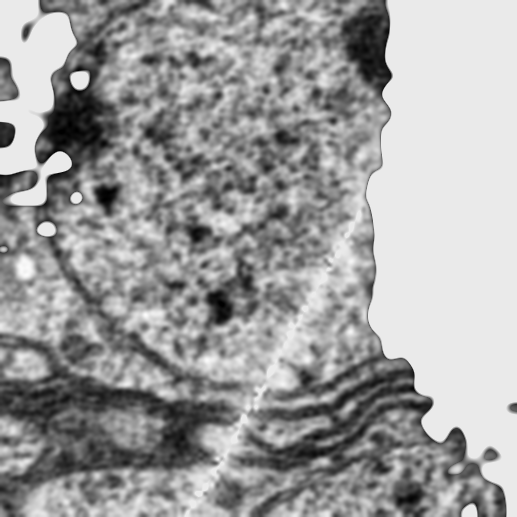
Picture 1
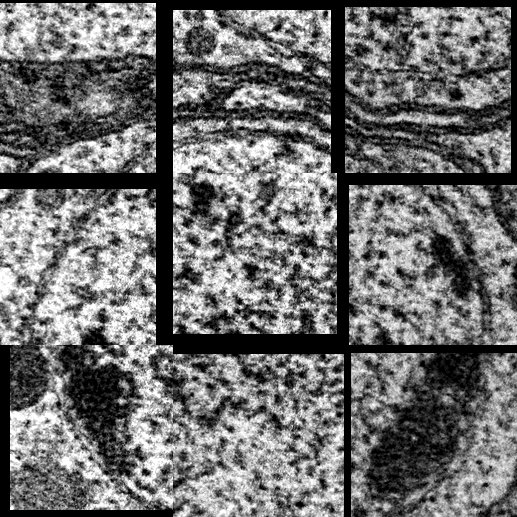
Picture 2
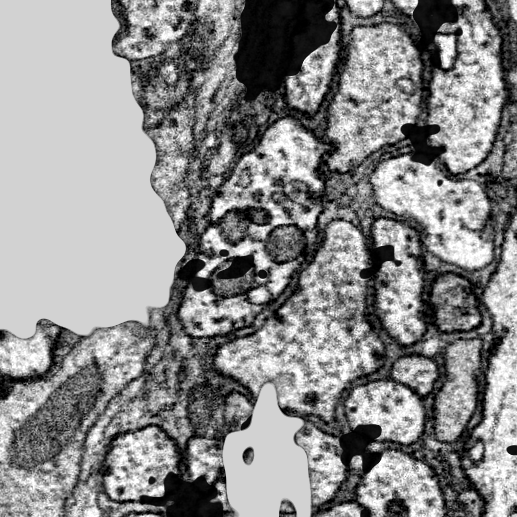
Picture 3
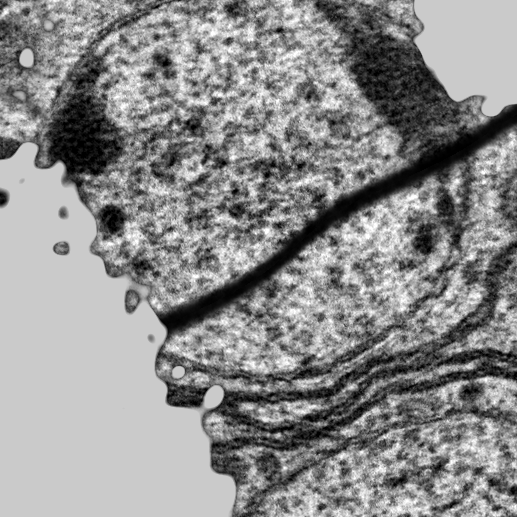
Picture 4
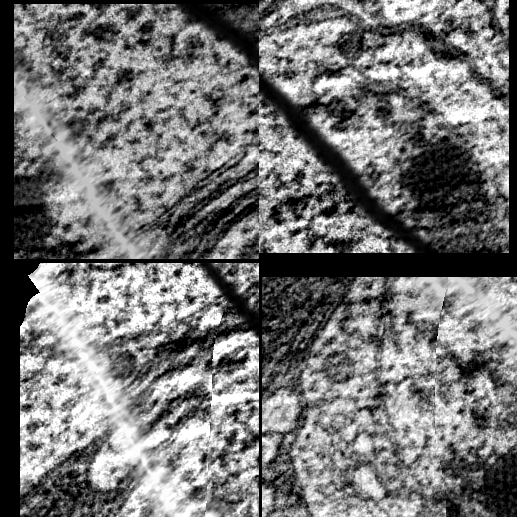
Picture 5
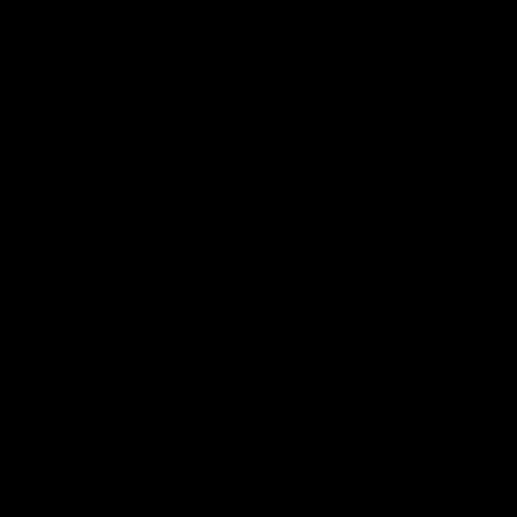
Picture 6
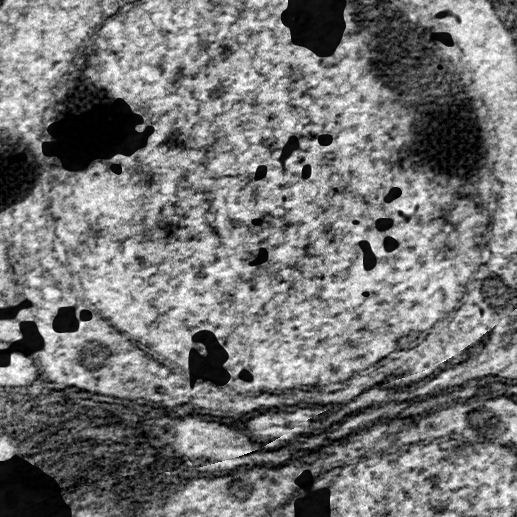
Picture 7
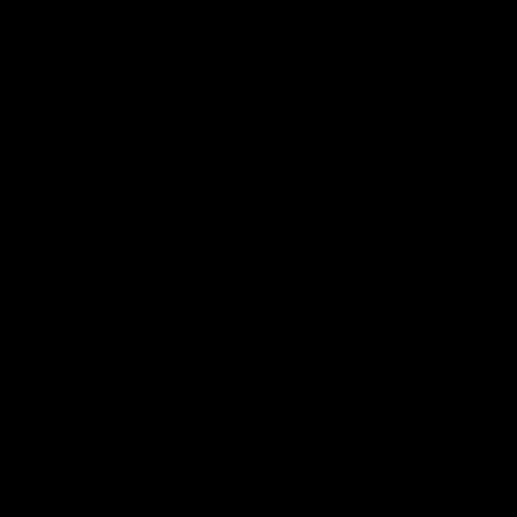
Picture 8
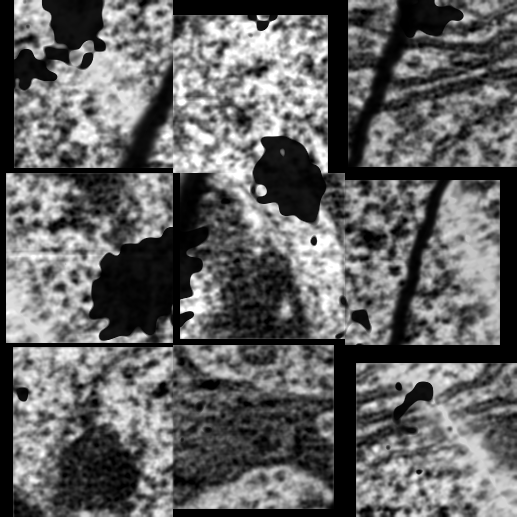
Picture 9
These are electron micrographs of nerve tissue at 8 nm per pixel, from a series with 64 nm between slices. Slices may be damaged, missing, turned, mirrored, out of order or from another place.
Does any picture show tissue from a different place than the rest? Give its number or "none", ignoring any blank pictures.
3

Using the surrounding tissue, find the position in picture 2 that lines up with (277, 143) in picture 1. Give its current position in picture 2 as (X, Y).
(284, 375)

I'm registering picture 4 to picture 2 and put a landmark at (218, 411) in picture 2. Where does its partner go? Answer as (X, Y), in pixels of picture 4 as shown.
(210, 132)

